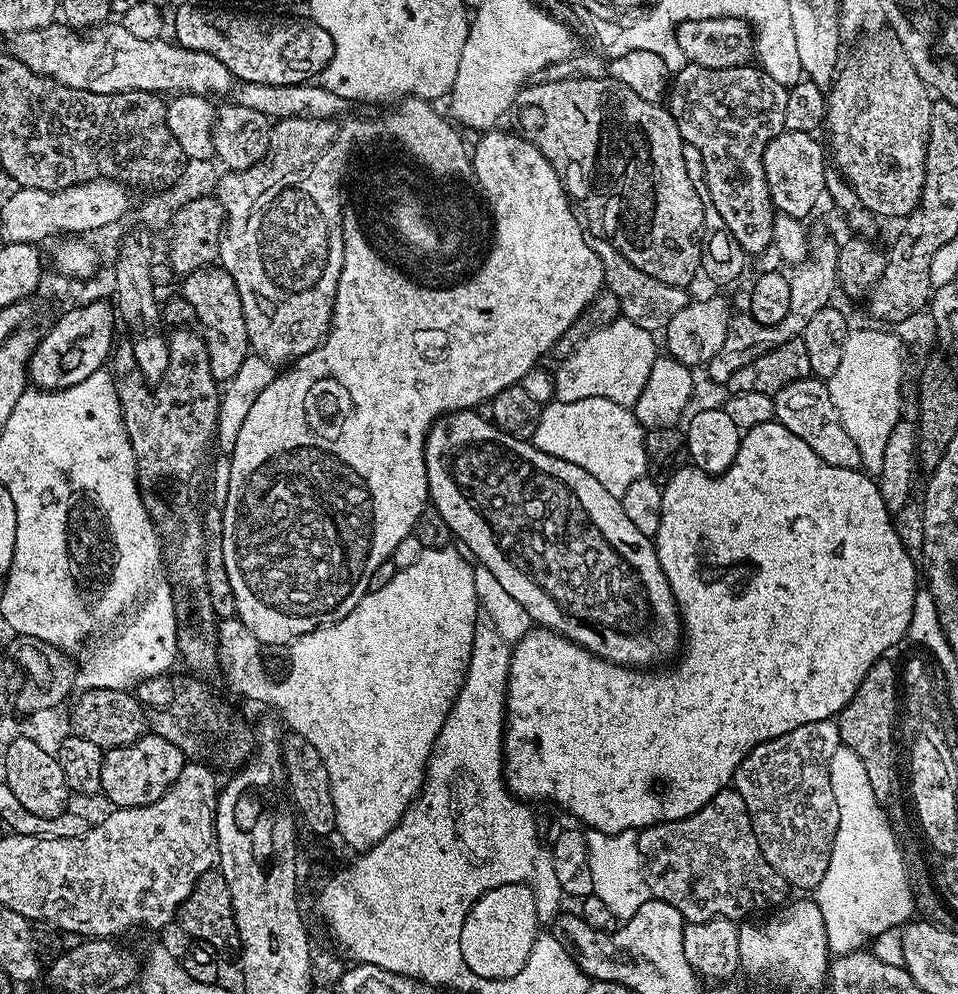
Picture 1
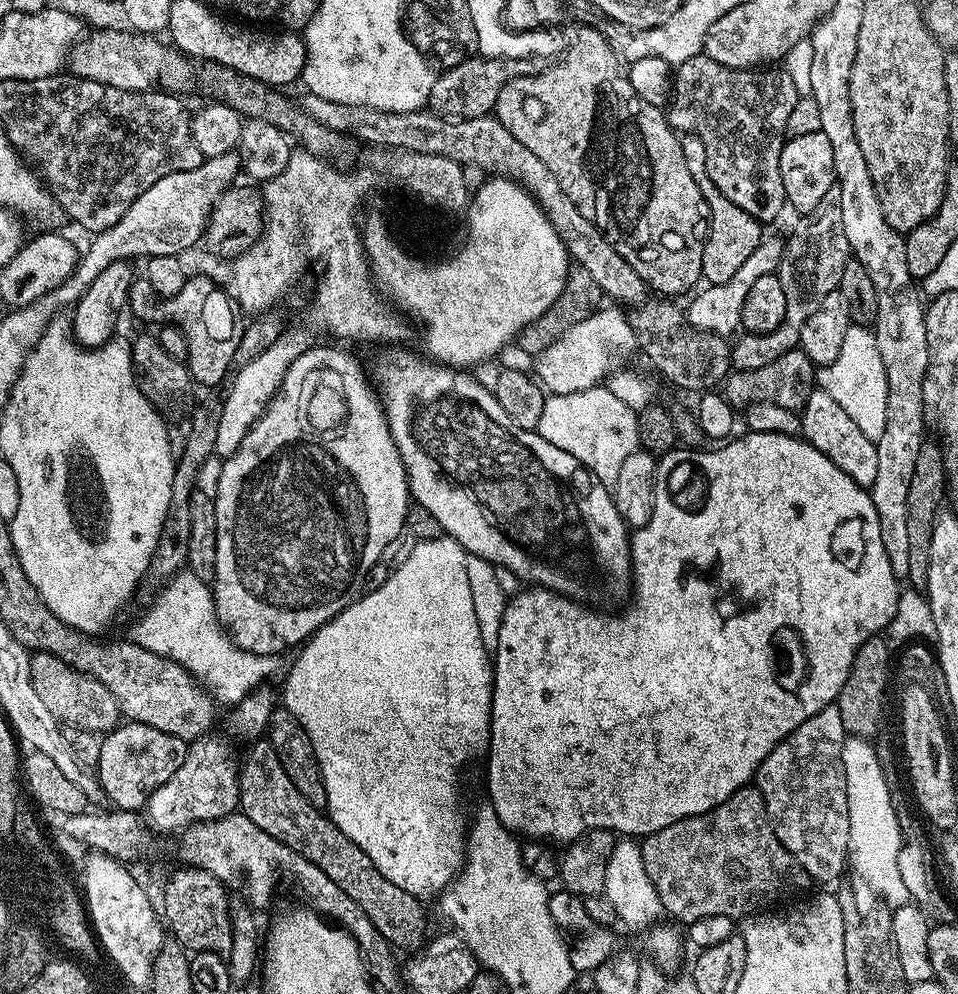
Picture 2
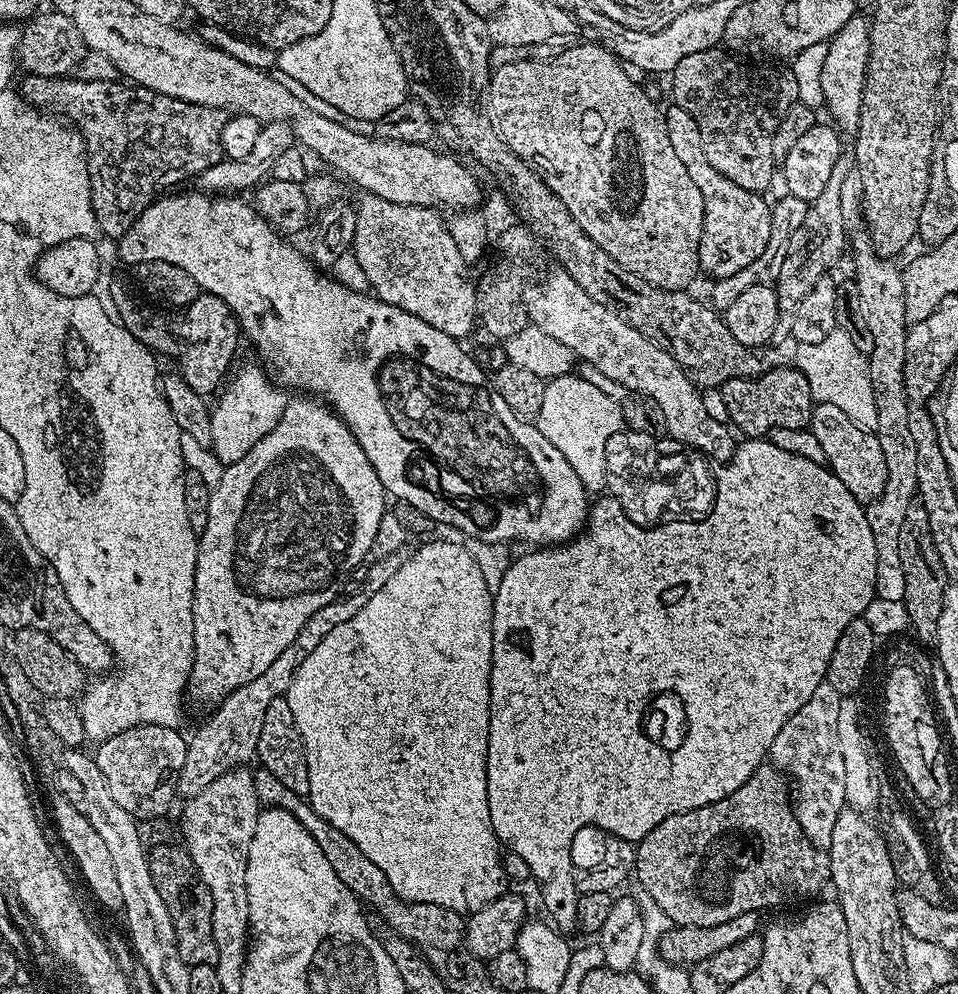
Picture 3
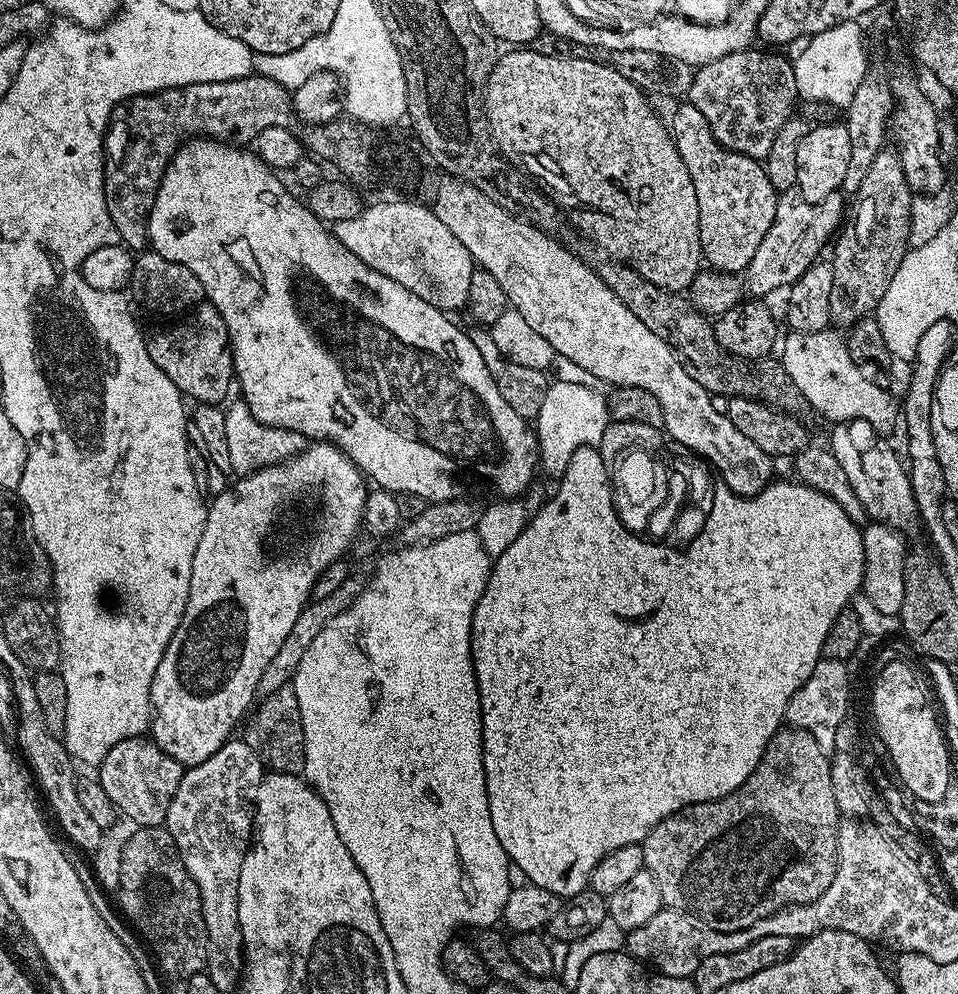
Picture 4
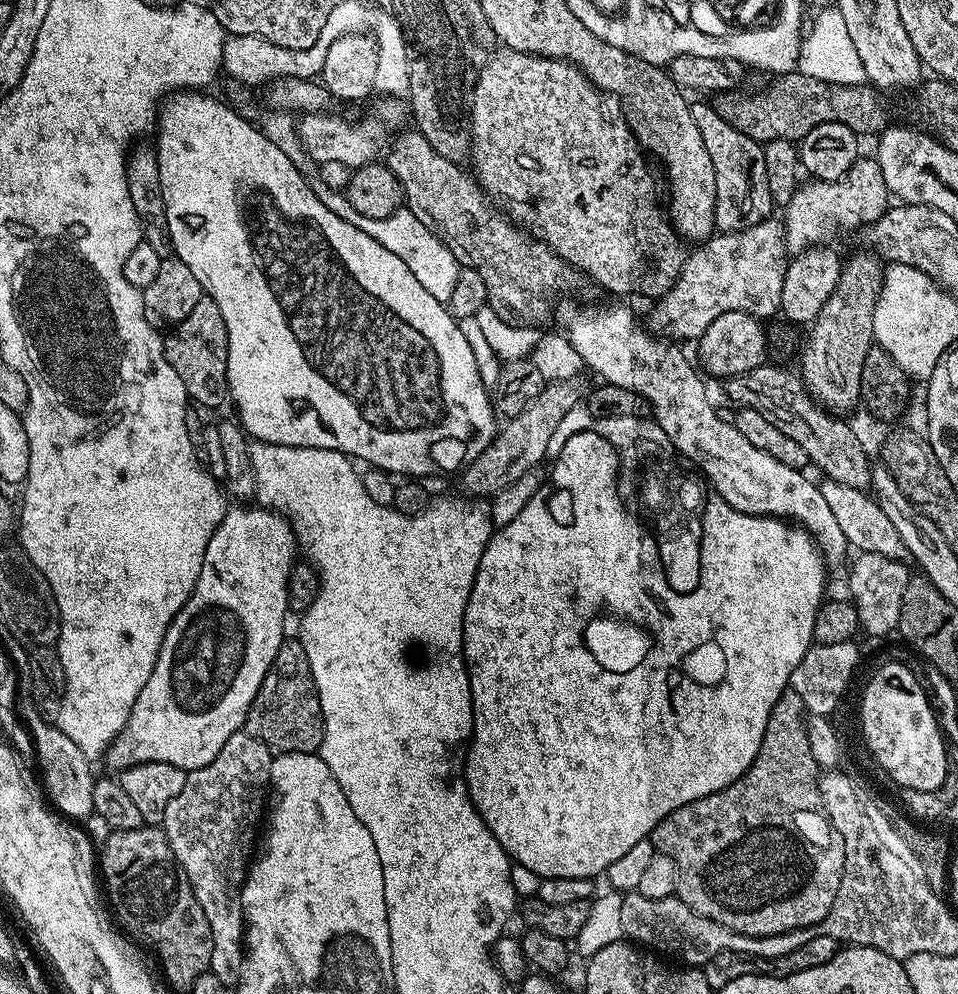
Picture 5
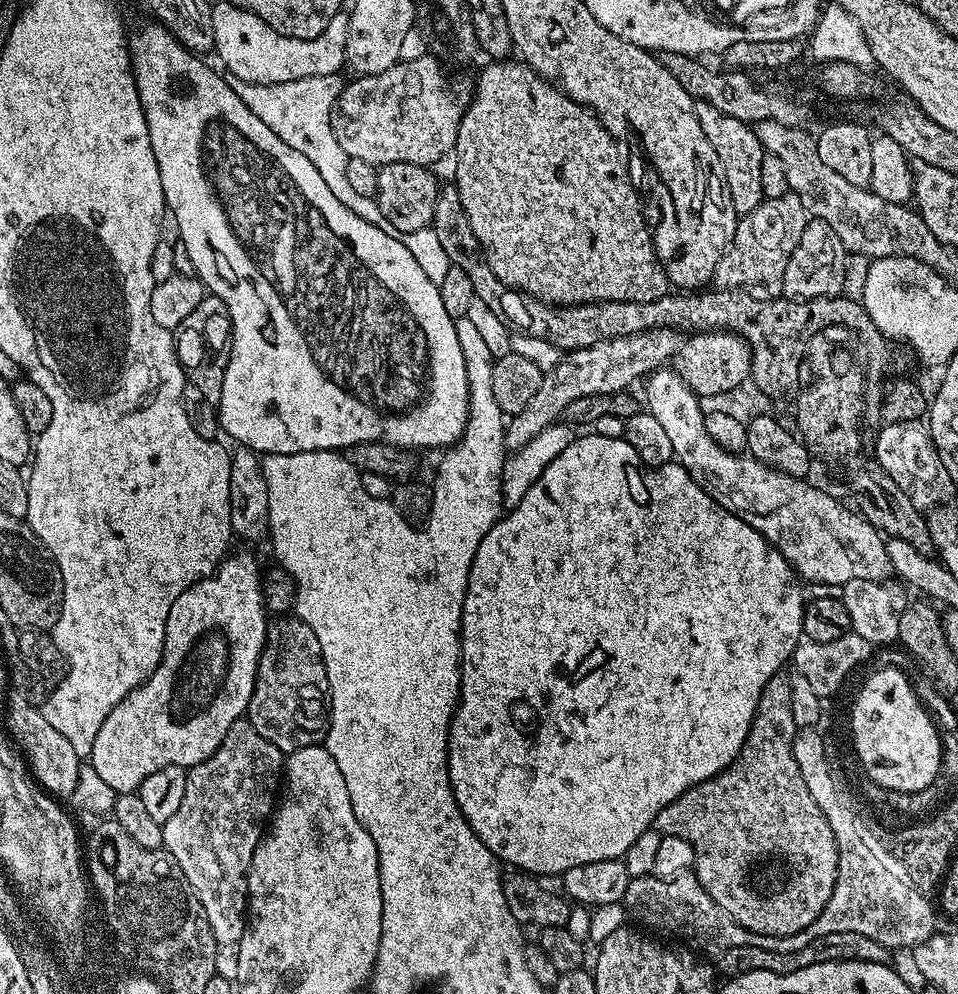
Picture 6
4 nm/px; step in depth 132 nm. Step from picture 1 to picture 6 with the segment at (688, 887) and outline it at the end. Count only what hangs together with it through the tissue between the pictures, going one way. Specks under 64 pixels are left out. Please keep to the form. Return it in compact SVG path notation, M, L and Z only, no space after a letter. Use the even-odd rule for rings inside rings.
M781 670L766 682L746 742L728 768L714 778L688 788L656 816L655 831L661 836L686 838L696 851L694 874L710 898L742 927L763 936L793 936L822 914L838 878L838 842L818 810L818 802L802 782L802 770L794 762L794 738L798 727L790 699L791 675Z

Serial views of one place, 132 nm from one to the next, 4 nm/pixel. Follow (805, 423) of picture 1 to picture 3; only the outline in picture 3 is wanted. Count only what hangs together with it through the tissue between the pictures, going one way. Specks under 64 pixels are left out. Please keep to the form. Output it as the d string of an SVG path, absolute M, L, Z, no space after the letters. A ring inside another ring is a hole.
M816 404L812 409L811 432L822 444L825 465L854 494L862 505L870 505L879 498L886 486L886 457L882 455L882 446L878 446L875 431L863 428L854 418L850 418L839 406Z

